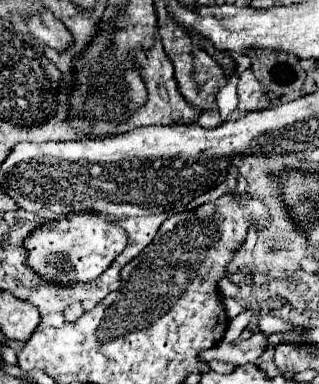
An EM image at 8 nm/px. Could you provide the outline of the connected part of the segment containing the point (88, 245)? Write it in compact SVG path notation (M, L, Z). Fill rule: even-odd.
M71 212L65 218L49 220L33 228L33 232L23 242L23 248L27 252L27 266L45 282L57 286L87 284L97 280L125 250L125 246L127 232L105 216L93 212Z

